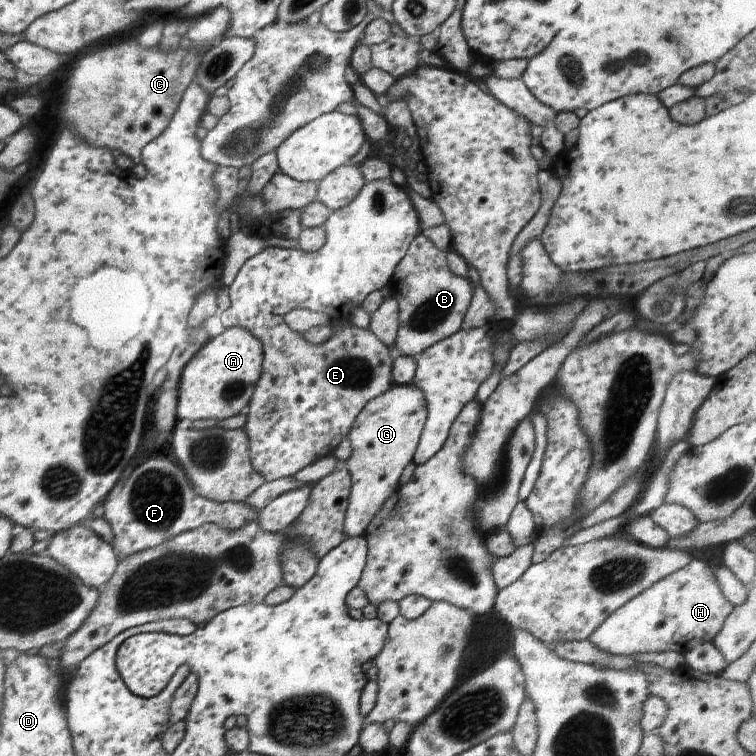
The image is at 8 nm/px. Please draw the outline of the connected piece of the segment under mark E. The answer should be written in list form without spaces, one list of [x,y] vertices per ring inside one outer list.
[[[240,298],[236,302],[230,301],[230,305],[219,312],[224,328],[244,328],[263,346],[262,374],[250,398],[243,427],[249,438],[252,466],[266,482],[292,477],[318,459],[332,455],[338,444],[347,438],[356,416],[366,408],[367,402],[391,389],[394,352],[384,346],[369,328],[361,329],[348,321],[333,326],[334,334],[328,340],[310,344],[302,333],[292,331],[283,316],[248,308]]]

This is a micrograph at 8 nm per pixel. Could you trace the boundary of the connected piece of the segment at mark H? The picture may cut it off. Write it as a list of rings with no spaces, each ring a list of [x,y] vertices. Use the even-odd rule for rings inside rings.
[[[692,559],[690,564],[680,570],[669,574],[638,596],[629,600],[624,606],[617,608],[600,626],[587,638],[596,648],[611,655],[644,654],[644,652],[674,652],[686,653],[693,646],[712,643],[714,636],[724,626],[726,618],[732,612],[733,604],[726,600],[720,590],[720,584],[714,576],[714,570],[706,562]]]

